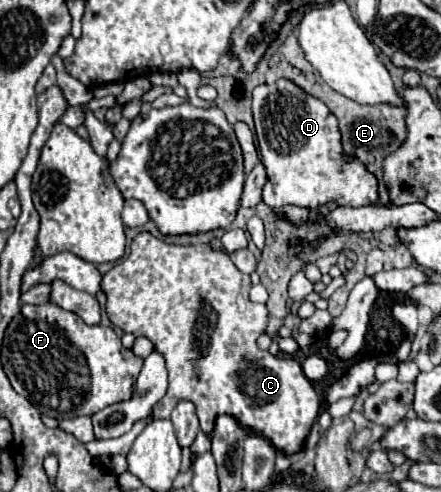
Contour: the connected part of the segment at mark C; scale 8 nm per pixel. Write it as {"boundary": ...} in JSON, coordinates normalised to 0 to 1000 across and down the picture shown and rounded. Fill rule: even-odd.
{"boundary":[[[324,472],[302,488],[293,524],[256,541],[234,561],[229,581],[243,602],[247,650],[279,675],[338,687],[347,695],[347,715],[361,715],[379,736],[383,793],[347,825],[347,850],[383,850],[401,817],[429,813],[442,825],[465,882],[483,878],[483,862],[497,841],[519,841],[551,870],[601,886],[646,923],[673,923],[687,915],[701,870],[723,841],[728,807],[710,793],[678,736],[628,728],[583,703],[583,687],[605,671],[610,630],[601,618],[565,610],[565,557],[551,557],[510,508],[488,508],[474,496],[379,496],[338,472]],[[542,756],[565,756],[560,772],[542,776]]]}

